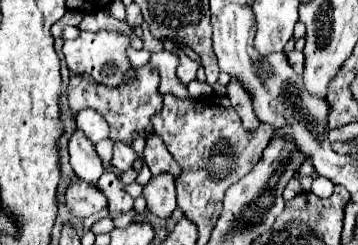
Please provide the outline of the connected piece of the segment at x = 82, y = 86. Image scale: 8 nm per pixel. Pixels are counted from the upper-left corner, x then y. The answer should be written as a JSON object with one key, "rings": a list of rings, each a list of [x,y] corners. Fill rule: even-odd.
{"rings":[[[144,65],[142,69],[138,69],[138,77],[134,83],[116,87],[116,89],[110,89],[104,85],[92,85],[82,75],[72,75],[70,85],[68,85],[70,111],[76,115],[76,111],[82,111],[86,107],[96,109],[110,123],[110,139],[124,141],[130,145],[134,131],[138,131],[138,129],[142,129],[144,133],[152,131],[150,117],[162,109],[162,95],[158,93],[158,83],[160,83],[160,77],[150,65]]]}

